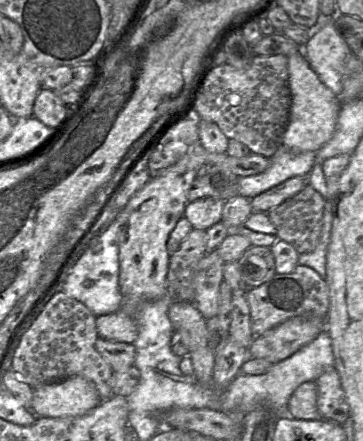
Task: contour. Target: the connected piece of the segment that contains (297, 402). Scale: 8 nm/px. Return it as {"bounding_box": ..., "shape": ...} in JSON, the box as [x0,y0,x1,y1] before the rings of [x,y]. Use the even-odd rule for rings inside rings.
{"bounding_box":[287,382,324,420],"shape":[[[316,382],[302,383],[288,400],[287,415],[297,420],[324,420],[317,409],[317,398]]]}

